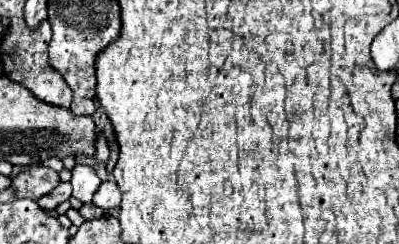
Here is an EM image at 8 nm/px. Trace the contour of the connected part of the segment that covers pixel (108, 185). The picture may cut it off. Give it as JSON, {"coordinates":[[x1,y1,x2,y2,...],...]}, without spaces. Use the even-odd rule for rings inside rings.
{"coordinates":[[103,181,101,187,99,187,99,191,93,197,93,203,97,207,101,207,103,211,117,209,121,205,121,191,119,191,117,183,115,181]]}

